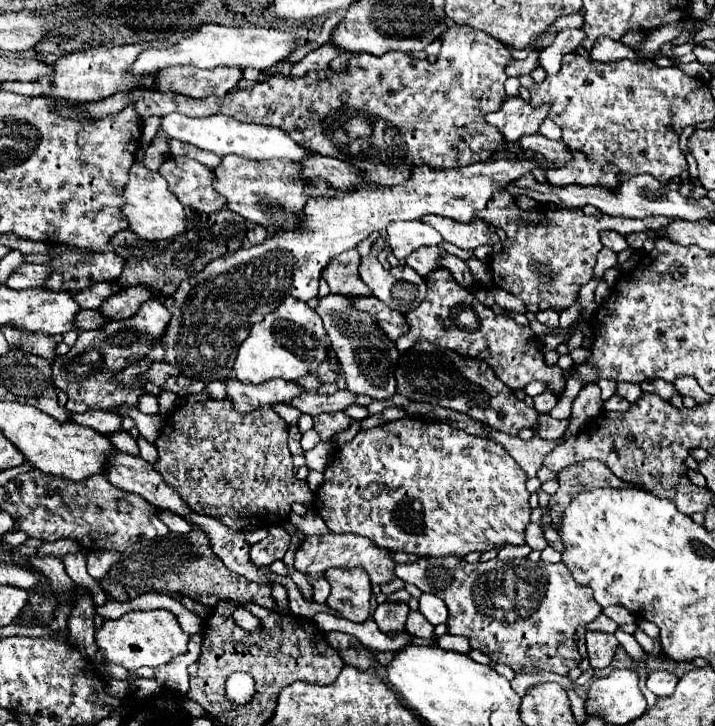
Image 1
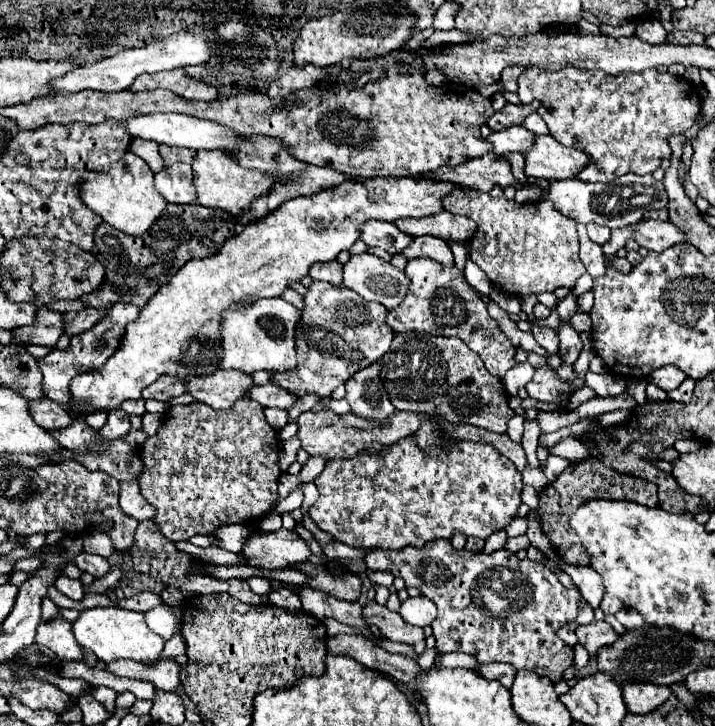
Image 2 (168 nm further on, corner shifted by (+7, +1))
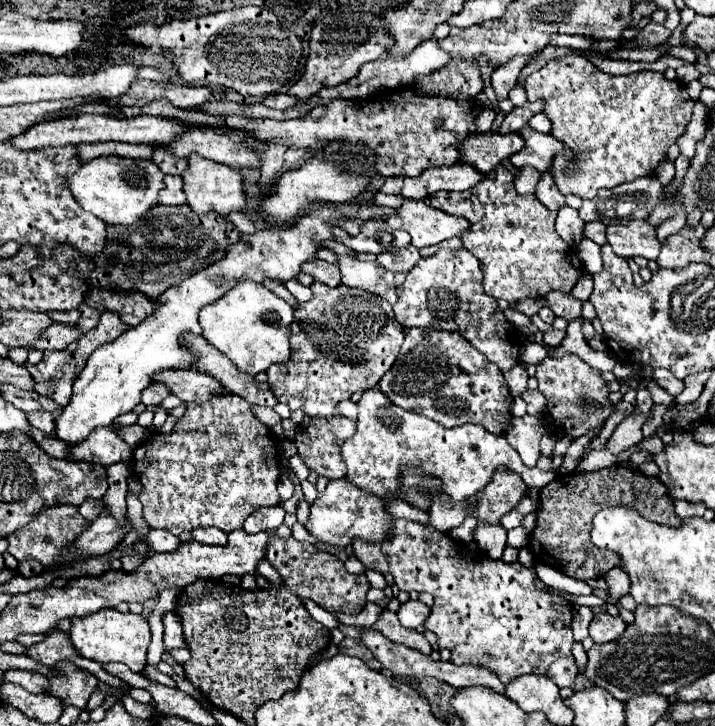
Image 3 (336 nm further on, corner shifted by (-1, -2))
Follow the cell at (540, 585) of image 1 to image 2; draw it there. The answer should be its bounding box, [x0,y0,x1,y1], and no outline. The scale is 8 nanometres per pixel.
[364,539,582,683]

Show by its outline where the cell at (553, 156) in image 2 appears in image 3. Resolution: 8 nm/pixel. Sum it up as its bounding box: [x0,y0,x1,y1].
[510,126,564,172]

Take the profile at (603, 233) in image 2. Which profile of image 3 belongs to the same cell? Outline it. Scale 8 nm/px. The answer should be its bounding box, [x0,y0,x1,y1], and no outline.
[584,222,606,246]

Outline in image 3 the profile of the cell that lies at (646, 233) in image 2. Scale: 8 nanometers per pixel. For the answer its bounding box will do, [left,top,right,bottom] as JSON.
[608,220,660,260]

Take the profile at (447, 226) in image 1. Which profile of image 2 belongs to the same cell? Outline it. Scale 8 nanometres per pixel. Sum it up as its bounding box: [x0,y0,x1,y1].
[396,211,476,243]

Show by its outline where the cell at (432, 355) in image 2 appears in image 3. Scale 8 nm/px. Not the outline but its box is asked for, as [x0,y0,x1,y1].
[378,328,512,436]

